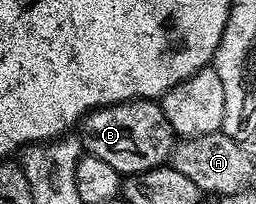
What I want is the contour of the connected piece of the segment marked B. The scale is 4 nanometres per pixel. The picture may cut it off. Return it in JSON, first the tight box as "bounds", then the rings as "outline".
{"bounds":[77,98,177,176],"outline":[[[132,98],[130,102],[118,102],[91,110],[80,121],[77,133],[86,153],[105,160],[120,176],[140,174],[164,165],[175,151],[177,135],[173,124],[165,120],[165,112],[158,101]]]}

